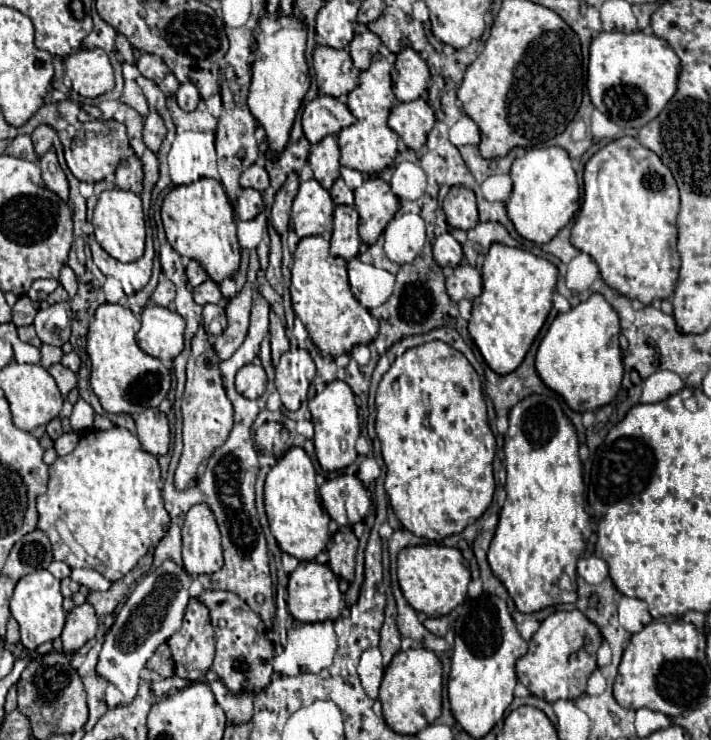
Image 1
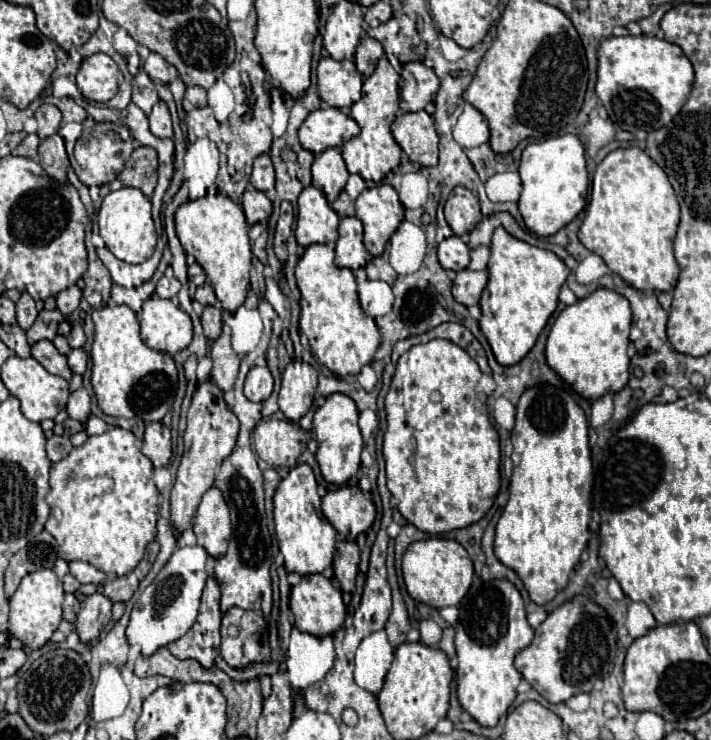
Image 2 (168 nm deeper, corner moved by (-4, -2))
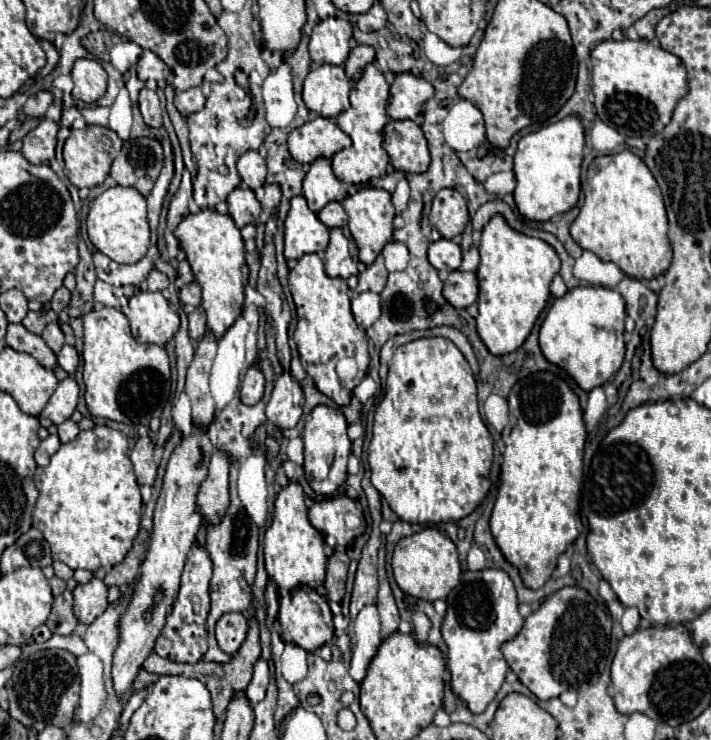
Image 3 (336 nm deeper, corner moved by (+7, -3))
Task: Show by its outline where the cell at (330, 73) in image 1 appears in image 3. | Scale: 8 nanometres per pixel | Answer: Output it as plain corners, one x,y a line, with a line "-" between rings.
322,64
308,72
304,80
304,104
318,116
334,118
350,108
350,78
344,74
342,66

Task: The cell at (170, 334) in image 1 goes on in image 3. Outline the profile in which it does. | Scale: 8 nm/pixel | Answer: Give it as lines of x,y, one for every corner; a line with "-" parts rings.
146,290
136,292
128,304
128,320
130,320
132,336
142,344
164,346
168,340
172,340
172,336
180,328
180,316
170,308
162,292
146,292

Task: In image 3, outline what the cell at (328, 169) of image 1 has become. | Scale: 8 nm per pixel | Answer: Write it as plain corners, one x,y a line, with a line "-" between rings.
316,158
304,176
304,196
312,212
322,210
332,200
342,200
340,180
334,176
328,158

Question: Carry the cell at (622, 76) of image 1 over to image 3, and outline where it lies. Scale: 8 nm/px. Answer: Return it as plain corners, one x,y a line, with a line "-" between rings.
604,40
592,50
592,92
596,98
596,114
604,124
608,124
624,136
650,138
670,122
676,102
688,92
686,68
680,58
662,50
660,46
652,46
648,40

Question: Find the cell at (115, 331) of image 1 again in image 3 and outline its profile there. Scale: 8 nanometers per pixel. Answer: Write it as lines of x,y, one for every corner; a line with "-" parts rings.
116,308
92,310
84,316
84,386
86,404
92,416
102,416
108,420
124,424
140,424
142,418
154,418
162,414
164,404
170,396
170,362
166,350
156,344
138,344
128,326
128,318

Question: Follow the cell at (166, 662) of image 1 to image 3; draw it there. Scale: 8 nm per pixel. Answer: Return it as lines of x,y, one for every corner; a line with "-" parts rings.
250,620
250,630
248,630
248,636
240,648
240,652
228,662
228,664
216,664
216,662
204,662
200,660
198,664
182,664
182,662
168,662
166,658
160,658
156,652
152,652
146,660
144,660
144,670
146,672
152,672
152,674
168,674
168,676
186,676
186,678
198,678
212,694
212,704
214,704
214,716
216,720
224,720
224,714
226,714
226,708
230,704
230,700
240,694
240,692
246,692
250,680
252,680
252,668
254,668
254,662
260,658
260,640
258,640
258,622
256,620

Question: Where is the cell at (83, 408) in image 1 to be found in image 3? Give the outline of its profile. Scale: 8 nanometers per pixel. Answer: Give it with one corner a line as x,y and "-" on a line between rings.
66,378
58,384
58,388
54,390
54,394
50,396
46,408
42,410
40,416
50,418
56,426
62,424
64,420
68,420
72,416
72,412
76,410
78,404
78,384
74,378

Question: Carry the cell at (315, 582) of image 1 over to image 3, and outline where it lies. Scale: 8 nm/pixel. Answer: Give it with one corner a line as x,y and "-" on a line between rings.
298,586
280,598
278,622
282,628
282,638
286,642
294,642
302,646
306,652
314,652
334,638
332,612
328,608
328,600
320,596
312,586

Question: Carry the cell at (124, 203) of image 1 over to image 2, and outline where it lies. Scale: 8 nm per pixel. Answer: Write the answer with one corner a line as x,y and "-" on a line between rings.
121,187
119,191
111,191
97,213
99,235
103,237
107,249
125,263
143,263
151,257
157,243
157,233
151,217
151,201
135,187

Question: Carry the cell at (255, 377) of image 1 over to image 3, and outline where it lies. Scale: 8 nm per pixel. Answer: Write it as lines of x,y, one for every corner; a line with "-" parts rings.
250,366
240,388
240,400
244,404
258,404
264,394
264,376
258,366

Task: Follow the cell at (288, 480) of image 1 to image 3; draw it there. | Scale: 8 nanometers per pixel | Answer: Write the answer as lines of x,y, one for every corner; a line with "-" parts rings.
292,482
284,486
274,502
272,524
266,530
264,538
264,556
266,556
266,572
280,588
294,588
300,584
316,586
324,580
326,574
326,552
322,534
308,522
306,496
302,486

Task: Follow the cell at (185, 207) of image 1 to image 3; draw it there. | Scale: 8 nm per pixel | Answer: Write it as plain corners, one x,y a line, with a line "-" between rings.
212,208
184,216
180,226
176,226
176,238
202,288
202,308
208,316
208,328
220,338
240,314
244,302
244,278
240,272
244,264
244,240
240,230
228,214
220,214

